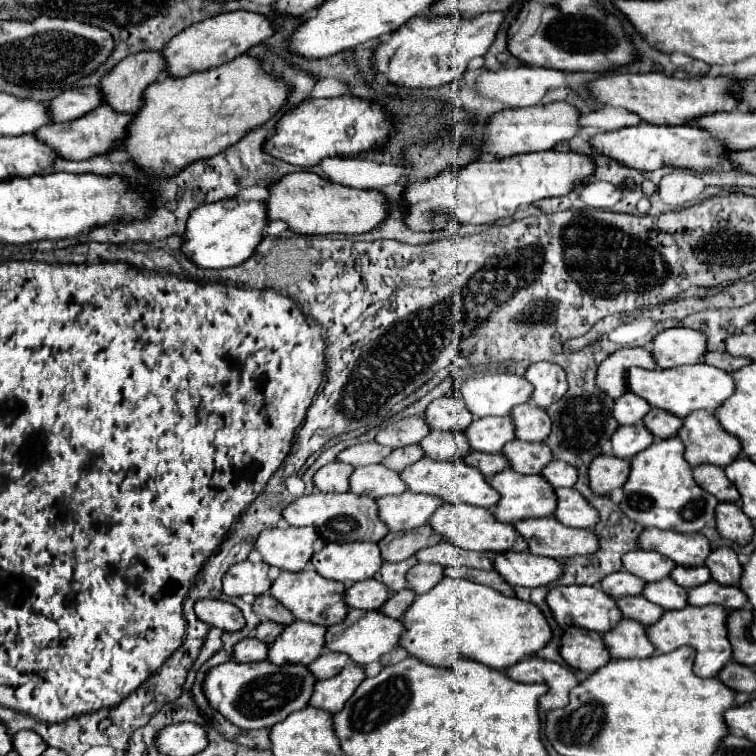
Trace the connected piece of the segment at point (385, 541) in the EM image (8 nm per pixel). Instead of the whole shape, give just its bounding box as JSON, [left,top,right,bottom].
[377,524,443,562]

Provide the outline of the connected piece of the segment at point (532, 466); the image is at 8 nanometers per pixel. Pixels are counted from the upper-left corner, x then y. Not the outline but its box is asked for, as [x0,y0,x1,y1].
[501,440,551,474]

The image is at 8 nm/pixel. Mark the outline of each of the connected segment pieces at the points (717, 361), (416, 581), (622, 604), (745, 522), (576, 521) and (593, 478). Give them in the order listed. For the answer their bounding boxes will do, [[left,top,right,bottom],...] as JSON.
[[703,352,751,374],[407,564,443,594],[615,596,663,626],[715,502,753,544],[553,488,599,528],[589,456,629,496]]

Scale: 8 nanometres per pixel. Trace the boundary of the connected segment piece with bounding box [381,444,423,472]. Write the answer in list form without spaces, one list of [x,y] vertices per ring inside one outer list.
[[[413,444],[413,446],[405,446],[405,448],[393,450],[387,458],[381,460],[381,464],[387,466],[387,468],[391,468],[391,470],[395,470],[395,472],[401,472],[401,470],[407,468],[409,464],[417,462],[421,456],[423,456],[423,452],[419,450],[417,444]]]

